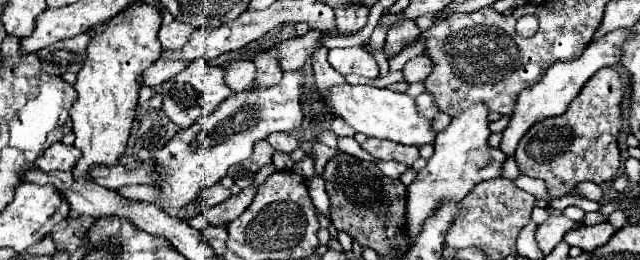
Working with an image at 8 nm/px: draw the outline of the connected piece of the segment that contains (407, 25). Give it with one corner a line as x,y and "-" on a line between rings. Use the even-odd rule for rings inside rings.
398,19
398,23
394,23
394,27
390,27
388,37
386,37
386,47
388,53
400,53
402,51
402,43
400,41
410,41
416,39
420,35
416,23
412,19

